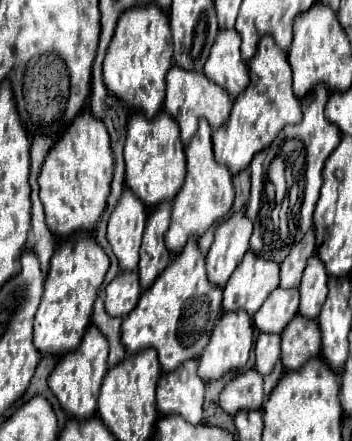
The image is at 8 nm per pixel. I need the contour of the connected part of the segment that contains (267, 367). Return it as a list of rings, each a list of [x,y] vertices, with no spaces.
[[[260,334],[256,340],[256,370],[266,376],[274,370],[274,364],[280,360],[280,336]]]

